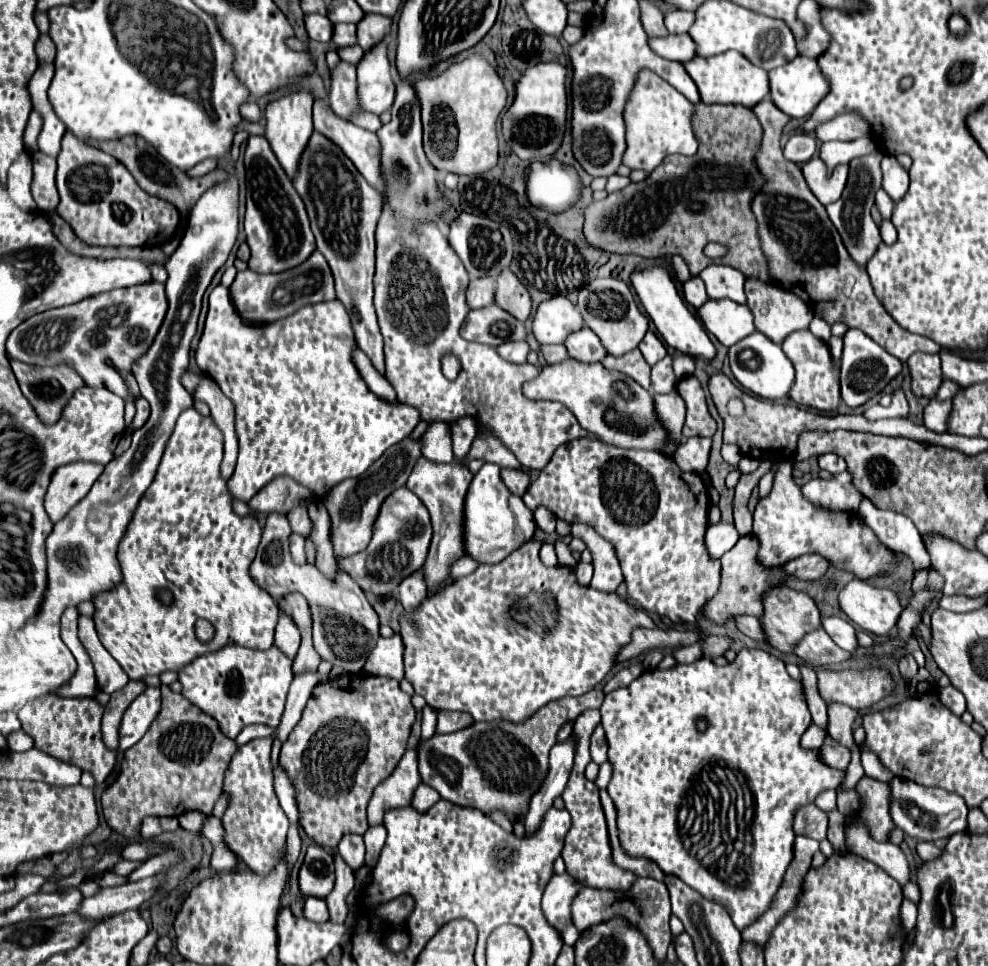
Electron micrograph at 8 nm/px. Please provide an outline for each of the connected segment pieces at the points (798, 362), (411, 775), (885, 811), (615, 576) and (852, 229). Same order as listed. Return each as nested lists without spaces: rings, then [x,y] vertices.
[[[800,330],[788,336],[788,340],[782,342],[782,350],[792,360],[796,368],[796,382],[790,390],[790,398],[798,404],[804,404],[808,408],[832,412],[840,404],[840,366],[834,362],[830,348],[824,340],[816,338],[808,330]]]
[[[412,748],[402,756],[396,772],[374,790],[374,796],[368,804],[368,824],[378,826],[384,822],[384,812],[398,806],[410,806],[420,784],[422,780],[416,768],[416,748]]]
[[[862,776],[854,790],[860,798],[860,810],[856,812],[856,818],[864,822],[864,826],[876,842],[888,842],[892,830],[896,828],[890,816],[892,790],[888,790],[888,782]]]
[[[572,524],[572,536],[580,538],[594,556],[594,578],[590,582],[592,588],[600,592],[616,592],[624,582],[620,564],[614,554],[614,546],[596,534],[588,524]]]
[[[870,152],[866,156],[854,158],[850,162],[850,174],[848,174],[848,184],[844,188],[844,194],[840,200],[836,200],[834,204],[828,204],[828,216],[832,220],[832,224],[836,226],[836,230],[842,236],[842,242],[846,246],[846,250],[852,254],[852,258],[860,264],[866,266],[866,262],[870,260],[870,256],[876,252],[878,244],[882,242],[880,232],[876,222],[870,216],[870,208],[874,204],[874,194],[876,190],[882,186],[882,172],[880,172],[880,160],[882,160],[882,152]]]

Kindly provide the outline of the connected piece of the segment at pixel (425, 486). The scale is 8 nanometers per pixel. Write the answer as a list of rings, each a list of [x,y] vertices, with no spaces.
[[[420,458],[412,470],[410,484],[406,484],[428,508],[432,518],[432,544],[428,558],[422,566],[424,580],[430,588],[442,586],[450,578],[450,566],[458,558],[466,558],[468,552],[464,548],[464,496],[468,494],[468,484],[472,482],[472,474],[468,466],[460,466],[456,462],[450,464],[432,464],[426,458]]]

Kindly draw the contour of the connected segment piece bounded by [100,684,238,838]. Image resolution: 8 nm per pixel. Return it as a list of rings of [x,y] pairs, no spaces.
[[[162,684],[160,716],[142,740],[124,752],[118,778],[100,798],[108,826],[134,838],[144,816],[178,816],[182,810],[200,810],[210,816],[214,802],[224,792],[224,772],[236,750],[238,744],[220,732],[212,716]]]

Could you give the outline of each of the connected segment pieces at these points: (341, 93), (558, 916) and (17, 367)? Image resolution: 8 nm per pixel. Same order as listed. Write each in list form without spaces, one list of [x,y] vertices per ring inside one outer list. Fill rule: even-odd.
[[[340,62],[336,70],[332,70],[332,88],[330,88],[330,108],[340,116],[350,120],[352,124],[376,132],[382,122],[376,114],[364,112],[358,100],[358,82],[356,68],[352,64]]]
[[[560,874],[552,876],[542,896],[542,912],[546,920],[560,932],[562,940],[570,946],[576,942],[580,934],[570,922],[570,904],[580,888],[582,884],[578,880],[574,880],[568,874]]]
[[[12,360],[12,370],[20,382],[20,388],[22,388],[22,394],[30,400],[30,404],[34,406],[38,418],[44,422],[44,424],[56,424],[62,416],[62,410],[64,406],[68,404],[68,400],[72,398],[72,394],[76,392],[76,388],[84,386],[82,378],[68,366],[50,366],[50,368],[36,368],[36,366],[30,366],[30,364],[24,364],[20,360]]]

